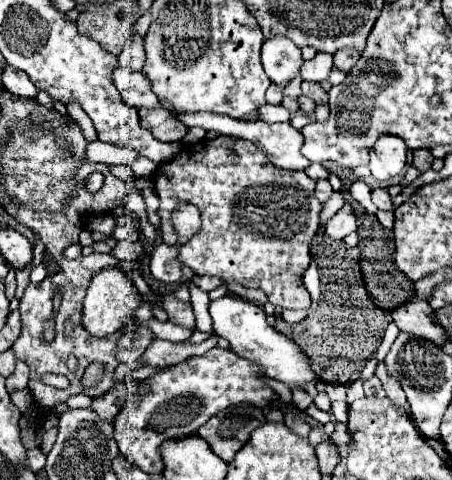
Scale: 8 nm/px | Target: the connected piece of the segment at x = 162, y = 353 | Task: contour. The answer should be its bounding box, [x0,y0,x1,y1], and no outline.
[140,336,216,368]

